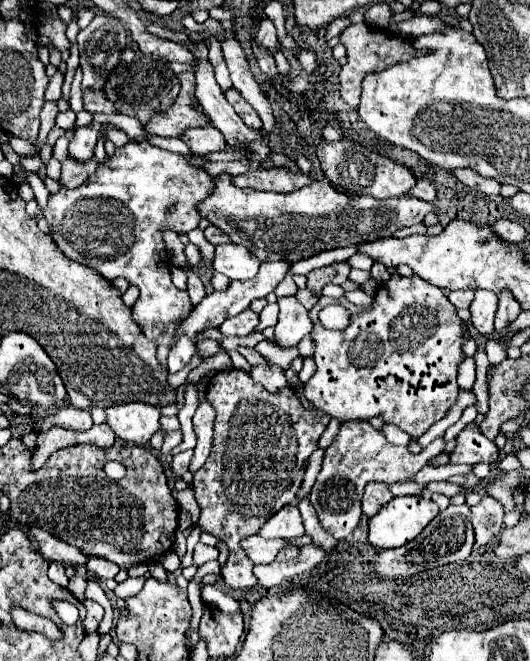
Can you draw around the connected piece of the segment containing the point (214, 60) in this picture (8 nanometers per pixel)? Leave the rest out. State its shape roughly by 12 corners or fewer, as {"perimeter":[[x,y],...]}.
{"perimeter":[[209,38],[208,57],[223,91],[233,86],[221,44]]}

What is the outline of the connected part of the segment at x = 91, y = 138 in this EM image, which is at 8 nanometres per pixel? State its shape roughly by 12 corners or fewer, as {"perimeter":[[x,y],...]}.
{"perimeter":[[102,124],[78,128],[68,144],[68,156],[88,162],[102,136]]}

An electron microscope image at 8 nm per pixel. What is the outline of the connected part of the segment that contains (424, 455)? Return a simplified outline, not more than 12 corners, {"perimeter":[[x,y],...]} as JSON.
{"perimeter":[[342,422],[310,502],[336,540],[352,534],[369,482],[408,480],[444,450],[390,444]]}

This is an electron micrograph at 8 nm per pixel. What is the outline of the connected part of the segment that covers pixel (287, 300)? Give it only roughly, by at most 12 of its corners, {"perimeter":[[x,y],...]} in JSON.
{"perimeter":[[296,296],[278,298],[276,338],[294,348],[313,322]]}

